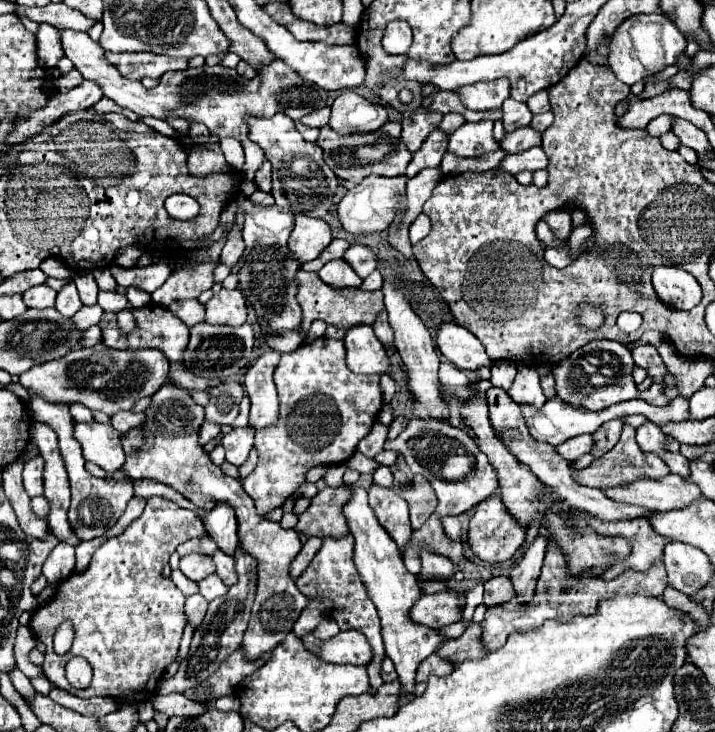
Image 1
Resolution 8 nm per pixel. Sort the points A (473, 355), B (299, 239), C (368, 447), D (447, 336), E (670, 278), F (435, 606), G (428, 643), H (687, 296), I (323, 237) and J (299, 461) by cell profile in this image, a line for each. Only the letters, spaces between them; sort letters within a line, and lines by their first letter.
A D
B I
C
E H
F
G
J

